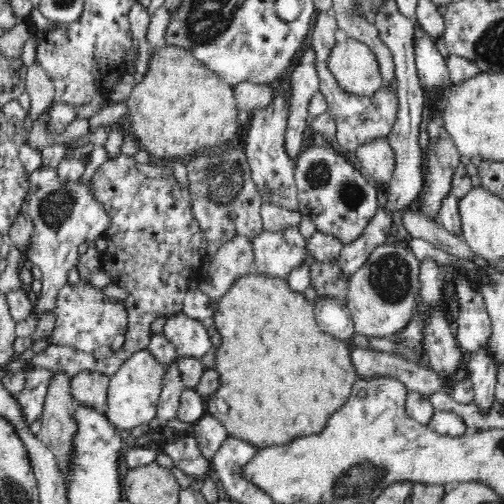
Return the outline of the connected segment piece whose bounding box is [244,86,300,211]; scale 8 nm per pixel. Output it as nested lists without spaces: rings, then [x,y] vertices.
[[[276,88],[276,98],[268,106],[253,110],[250,114],[250,125],[246,128],[245,156],[247,157],[252,180],[256,189],[262,194],[262,200],[278,206],[299,210],[296,179],[294,179],[295,158],[291,158],[285,150],[284,132],[289,117],[288,103],[284,88]]]

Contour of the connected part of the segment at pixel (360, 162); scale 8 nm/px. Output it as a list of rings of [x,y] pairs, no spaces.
[[[387,138],[376,139],[357,148],[354,153],[359,171],[378,186],[390,182],[395,172],[395,153]]]

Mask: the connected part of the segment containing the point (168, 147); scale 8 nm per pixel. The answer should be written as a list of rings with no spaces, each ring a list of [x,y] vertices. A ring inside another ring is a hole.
[[[164,46],[152,54],[148,72],[142,82],[132,88],[127,106],[130,128],[141,150],[159,162],[182,161],[182,158],[198,150],[212,150],[214,146],[224,146],[225,142],[232,142],[242,129],[236,123],[238,108],[233,88],[224,83],[213,70],[205,68],[191,52],[179,46]]]

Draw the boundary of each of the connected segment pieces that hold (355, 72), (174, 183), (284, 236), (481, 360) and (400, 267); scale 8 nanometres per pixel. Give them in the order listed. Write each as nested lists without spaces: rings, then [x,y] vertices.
[[[348,37],[344,42],[335,42],[328,56],[327,69],[332,73],[333,79],[344,91],[367,97],[376,94],[384,85],[380,66],[375,54],[364,42]]]
[[[112,159],[106,160],[96,170],[89,190],[109,216],[110,224],[102,234],[107,248],[101,255],[100,267],[112,283],[128,292],[128,298],[123,301],[128,322],[124,344],[102,361],[86,356],[77,348],[52,344],[31,358],[33,365],[52,372],[64,371],[70,380],[83,370],[98,371],[110,378],[132,354],[147,349],[151,336],[150,324],[160,316],[182,312],[185,295],[208,260],[207,240],[189,212],[188,193],[178,183],[178,178],[132,178],[132,172],[124,172],[122,166],[116,168],[116,160]]]
[[[298,225],[275,231],[263,229],[252,239],[252,246],[254,265],[262,274],[272,277],[287,278],[290,271],[300,267],[308,257],[306,239]]]
[[[484,346],[476,352],[467,354],[464,365],[470,371],[469,379],[473,382],[473,401],[479,411],[485,414],[493,406],[495,399],[498,363],[492,359],[492,355]]]
[[[398,244],[377,246],[368,260],[351,276],[348,284],[348,295],[345,304],[350,309],[354,328],[358,334],[364,334],[371,341],[377,337],[400,333],[412,321],[415,314],[417,297],[420,291],[420,261],[408,248]]]

